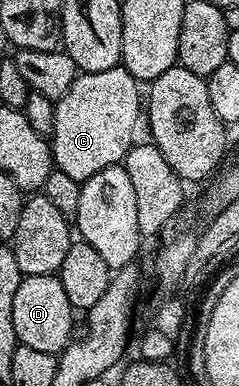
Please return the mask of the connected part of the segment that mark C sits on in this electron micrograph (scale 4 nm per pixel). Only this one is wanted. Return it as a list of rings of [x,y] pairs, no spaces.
[[[117,65],[101,71],[85,71],[77,74],[76,80],[66,89],[61,99],[55,100],[56,120],[54,133],[50,137],[52,162],[55,170],[74,177],[74,181],[83,183],[107,167],[123,164],[126,153],[132,146],[136,135],[136,122],[142,119],[142,87],[123,65]]]

